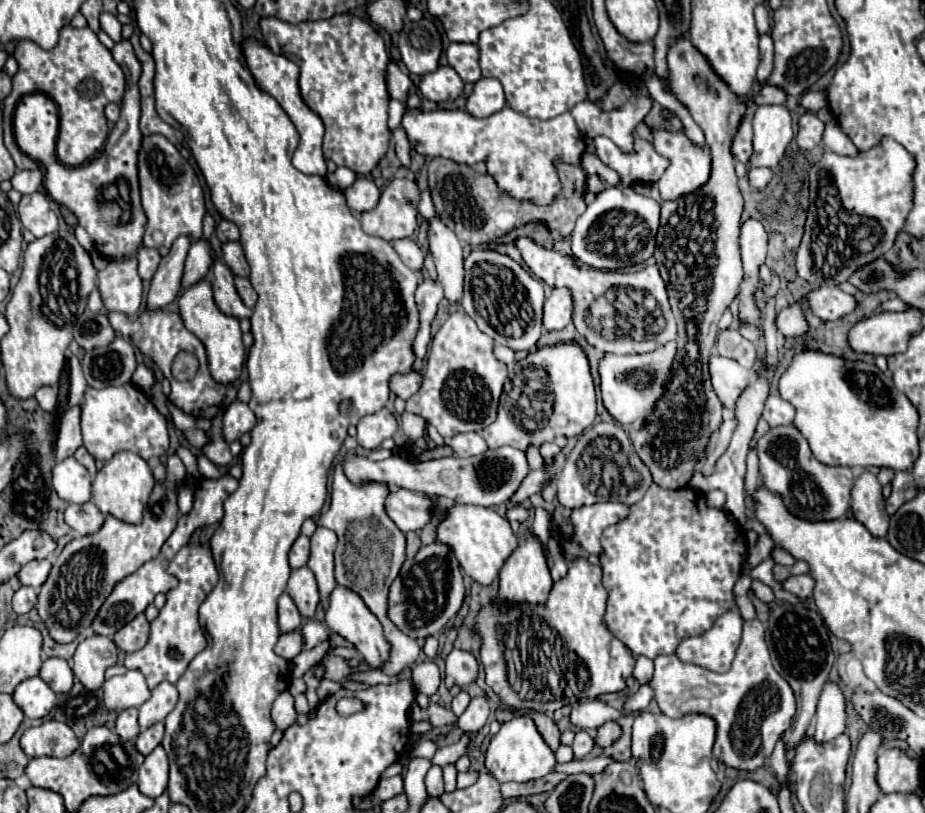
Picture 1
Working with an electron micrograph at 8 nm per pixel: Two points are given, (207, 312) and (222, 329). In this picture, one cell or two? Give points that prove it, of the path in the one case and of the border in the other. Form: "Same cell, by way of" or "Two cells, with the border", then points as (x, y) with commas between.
Same cell, by way of (212, 321)

